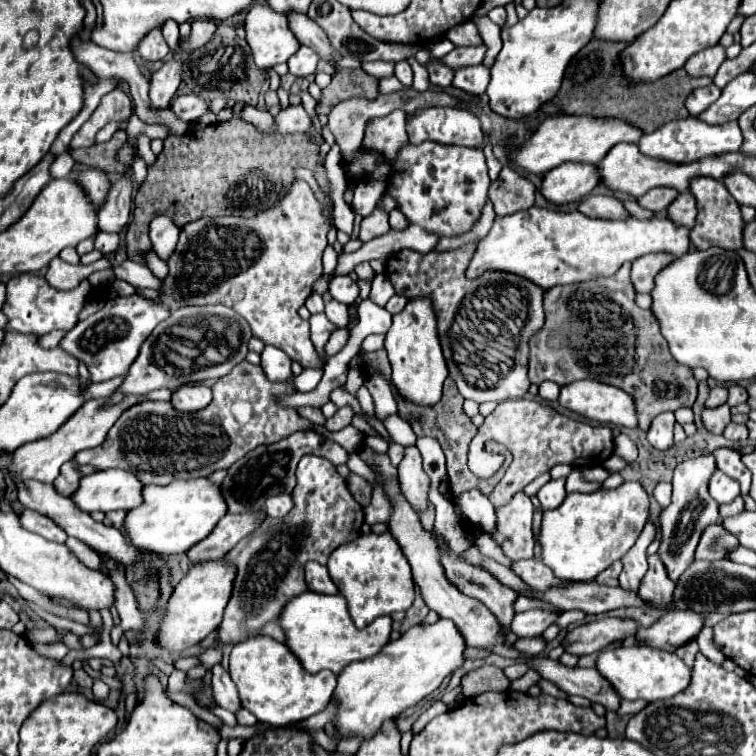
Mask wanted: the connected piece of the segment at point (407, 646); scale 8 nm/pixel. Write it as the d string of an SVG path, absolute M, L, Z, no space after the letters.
M438 620L432 626L414 626L398 640L388 642L382 654L346 666L338 674L338 686L332 696L336 702L334 744L344 738L370 740L386 720L396 720L404 710L432 694L448 674L464 664L464 646L456 626L450 620Z

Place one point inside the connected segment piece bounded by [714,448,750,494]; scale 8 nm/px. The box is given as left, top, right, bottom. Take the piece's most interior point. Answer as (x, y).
(728, 460)

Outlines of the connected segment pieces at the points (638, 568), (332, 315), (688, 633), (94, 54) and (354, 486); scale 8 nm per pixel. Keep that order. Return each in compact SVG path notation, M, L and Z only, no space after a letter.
M648 518L640 538L636 540L636 544L622 556L622 564L624 564L624 570L620 574L620 586L622 588L638 590L638 582L642 580L642 574L646 574L646 570L648 570L646 548L656 538L656 532L658 532L656 530L656 522Z
M328 292L324 294L325 314L327 318L336 326L340 328L346 328L346 322L348 322L348 306L334 300Z
M670 610L658 622L648 628L640 628L636 632L640 646L676 650L686 642L694 640L694 636L702 628L702 616L688 610Z
M74 38L74 40L76 40L76 42L74 42L72 50L74 50L74 56L78 58L78 62L90 66L98 78L118 78L118 80L124 80L124 82L130 86L130 96L134 98L134 110L136 110L136 114L138 114L138 118L140 118L142 122L146 122L146 124L166 124L166 126L172 130L174 136L182 136L182 134L190 132L192 124L186 124L186 122L178 120L170 110L162 110L162 112L158 112L158 114L154 114L154 112L150 110L150 102L148 102L148 80L146 80L146 76L142 74L142 70L138 68L138 64L134 62L134 56L132 56L132 54L112 52L112 50L106 50L106 48L96 46L94 42L88 44L88 42L80 40L80 38Z
M350 472L350 476L348 476L348 486L350 486L350 490L352 490L352 494L354 494L354 498L358 500L360 506L368 506L368 504L370 504L372 486L370 486L368 480L364 480L362 476Z

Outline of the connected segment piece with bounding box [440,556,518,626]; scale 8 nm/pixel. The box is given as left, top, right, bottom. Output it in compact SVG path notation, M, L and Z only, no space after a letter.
M440 556L440 562L446 570L446 578L452 584L456 584L464 594L484 602L504 626L510 626L514 616L514 602L518 598L516 590L504 586L490 572L478 570L460 560L450 560L448 556Z

